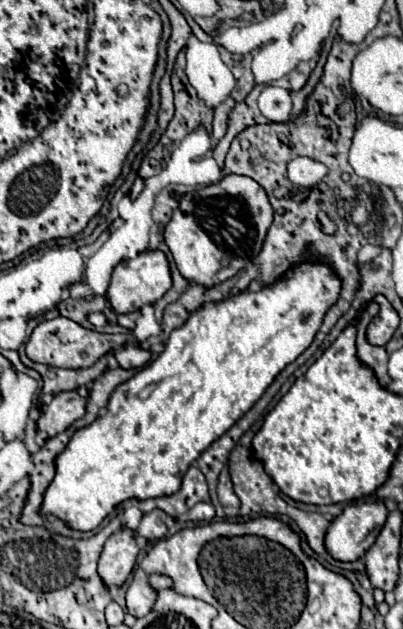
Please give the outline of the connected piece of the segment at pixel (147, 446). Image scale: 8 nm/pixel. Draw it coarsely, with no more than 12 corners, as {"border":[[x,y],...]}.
{"border":[[312,262],[204,304],[54,460],[40,514],[90,532],[178,492],[312,344]]}

